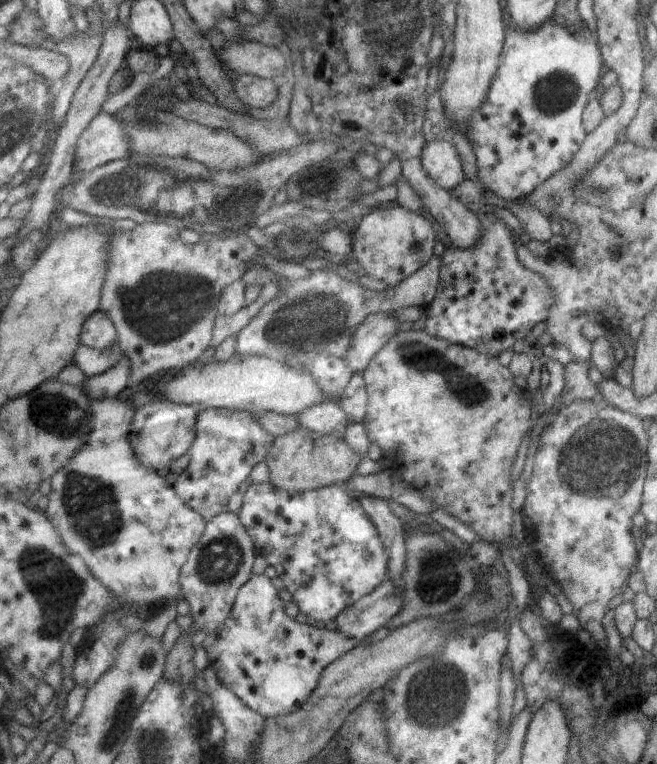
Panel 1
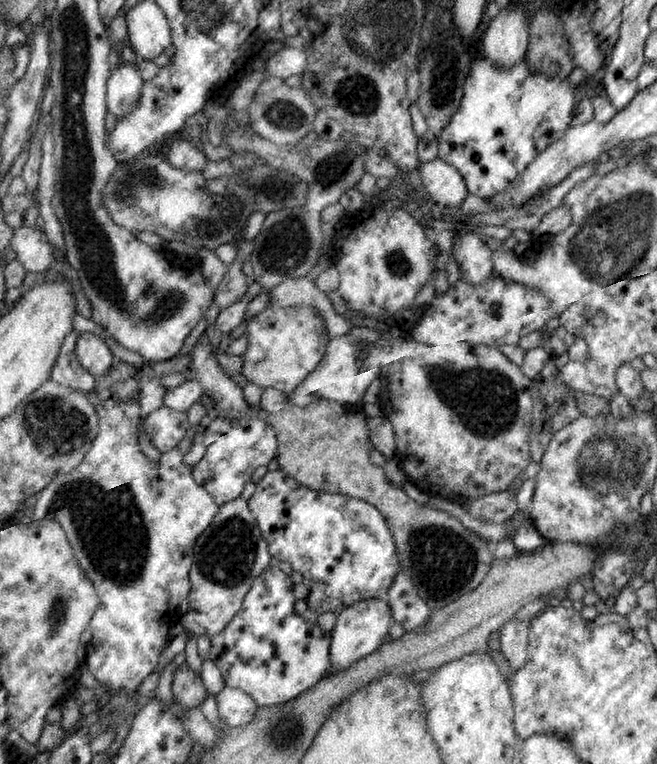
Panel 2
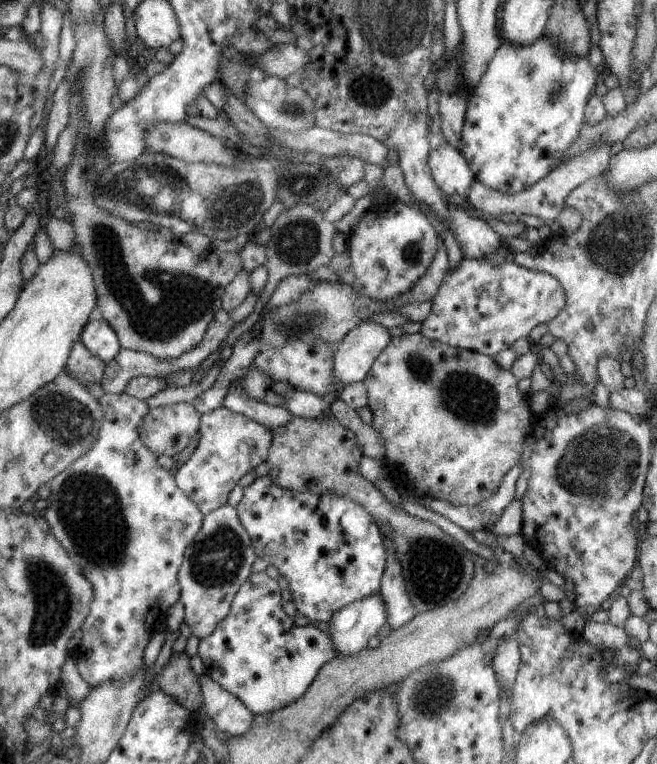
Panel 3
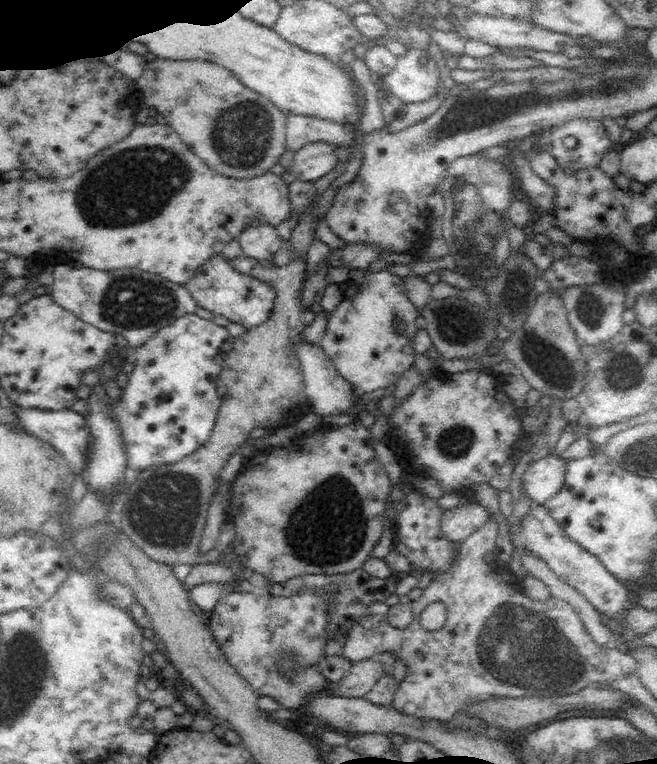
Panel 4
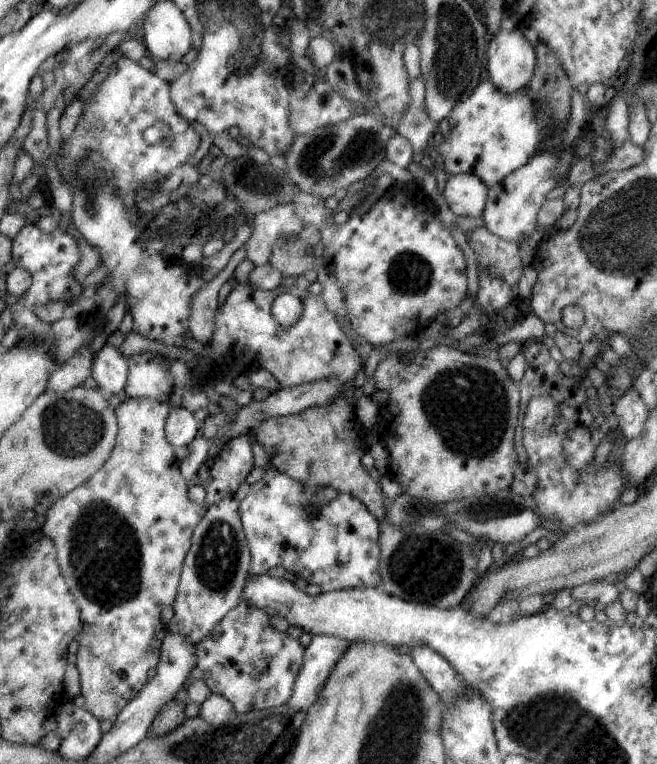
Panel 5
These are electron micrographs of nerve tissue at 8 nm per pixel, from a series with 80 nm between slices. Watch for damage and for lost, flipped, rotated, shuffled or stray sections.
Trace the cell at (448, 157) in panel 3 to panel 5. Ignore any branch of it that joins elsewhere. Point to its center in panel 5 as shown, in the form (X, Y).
(467, 194)

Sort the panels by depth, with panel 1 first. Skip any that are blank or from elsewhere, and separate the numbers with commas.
1, 3, 2, 4, 5

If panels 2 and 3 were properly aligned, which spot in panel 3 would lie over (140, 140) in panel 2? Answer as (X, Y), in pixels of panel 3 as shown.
(151, 135)

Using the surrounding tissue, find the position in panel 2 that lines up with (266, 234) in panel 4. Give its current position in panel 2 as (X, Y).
(161, 423)

